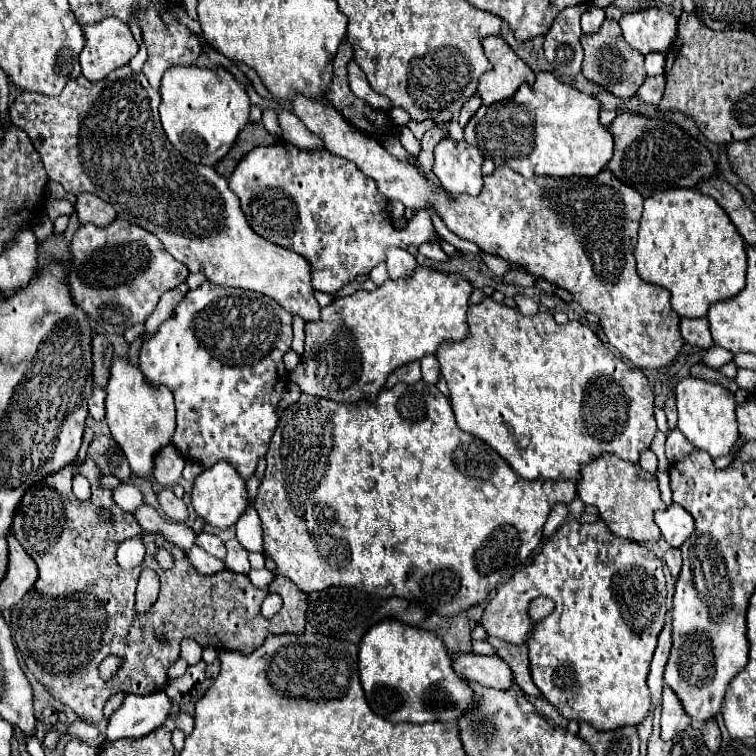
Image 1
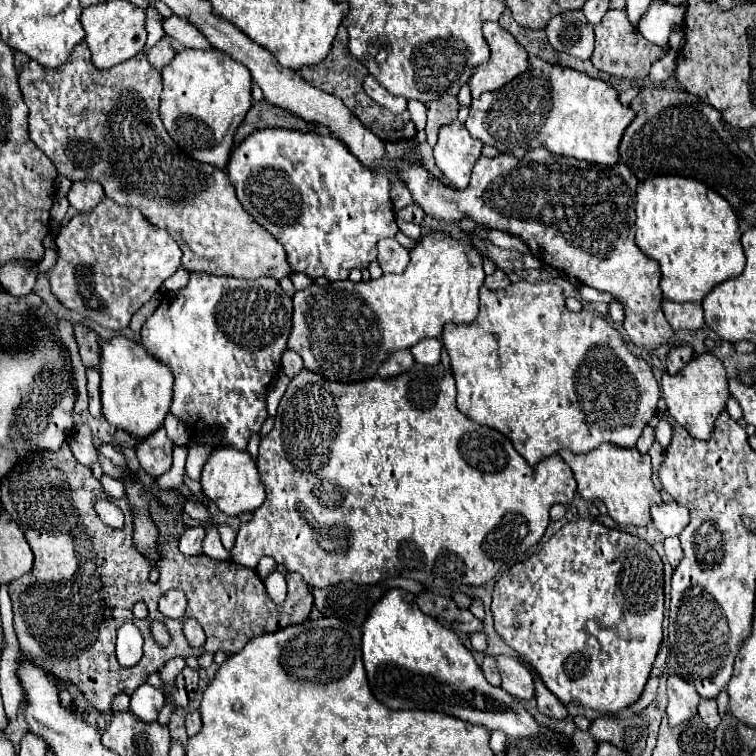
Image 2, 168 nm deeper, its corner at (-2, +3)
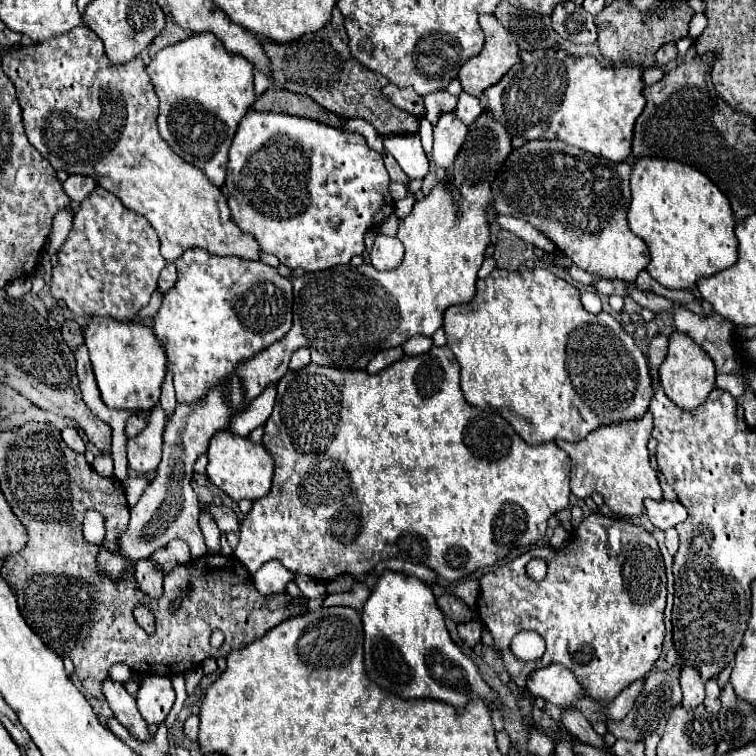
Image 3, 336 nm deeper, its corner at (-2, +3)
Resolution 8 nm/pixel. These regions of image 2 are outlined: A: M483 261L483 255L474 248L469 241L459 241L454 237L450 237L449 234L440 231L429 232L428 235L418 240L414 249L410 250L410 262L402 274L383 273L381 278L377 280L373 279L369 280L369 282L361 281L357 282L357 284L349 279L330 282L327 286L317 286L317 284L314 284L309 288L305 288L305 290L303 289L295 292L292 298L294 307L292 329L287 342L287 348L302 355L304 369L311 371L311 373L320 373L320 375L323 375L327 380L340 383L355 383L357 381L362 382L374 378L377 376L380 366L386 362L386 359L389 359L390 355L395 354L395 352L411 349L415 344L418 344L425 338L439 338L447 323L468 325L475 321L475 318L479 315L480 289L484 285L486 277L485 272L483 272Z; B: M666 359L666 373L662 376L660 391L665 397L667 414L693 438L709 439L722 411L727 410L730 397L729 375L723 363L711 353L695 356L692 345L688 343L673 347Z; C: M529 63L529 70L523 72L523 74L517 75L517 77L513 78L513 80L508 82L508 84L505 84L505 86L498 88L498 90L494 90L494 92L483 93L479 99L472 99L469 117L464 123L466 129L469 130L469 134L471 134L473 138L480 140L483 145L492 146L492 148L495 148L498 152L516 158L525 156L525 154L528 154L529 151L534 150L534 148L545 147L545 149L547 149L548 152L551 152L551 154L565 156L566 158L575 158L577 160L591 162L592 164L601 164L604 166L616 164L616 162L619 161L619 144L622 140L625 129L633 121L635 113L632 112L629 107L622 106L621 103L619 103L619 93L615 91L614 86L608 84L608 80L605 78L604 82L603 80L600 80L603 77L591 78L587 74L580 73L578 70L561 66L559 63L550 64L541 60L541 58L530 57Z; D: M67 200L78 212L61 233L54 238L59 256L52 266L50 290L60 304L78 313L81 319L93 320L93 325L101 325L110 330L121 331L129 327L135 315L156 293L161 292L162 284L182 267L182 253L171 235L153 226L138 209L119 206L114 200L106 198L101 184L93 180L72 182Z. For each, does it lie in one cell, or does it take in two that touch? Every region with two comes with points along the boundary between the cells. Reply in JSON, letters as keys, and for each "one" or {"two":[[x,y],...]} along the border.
{"A":"one","B":{"two":[[694,355],[675,375],[666,373]]},"C":"one","D":{"two":[[105,196],[91,210],[78,213]]}}

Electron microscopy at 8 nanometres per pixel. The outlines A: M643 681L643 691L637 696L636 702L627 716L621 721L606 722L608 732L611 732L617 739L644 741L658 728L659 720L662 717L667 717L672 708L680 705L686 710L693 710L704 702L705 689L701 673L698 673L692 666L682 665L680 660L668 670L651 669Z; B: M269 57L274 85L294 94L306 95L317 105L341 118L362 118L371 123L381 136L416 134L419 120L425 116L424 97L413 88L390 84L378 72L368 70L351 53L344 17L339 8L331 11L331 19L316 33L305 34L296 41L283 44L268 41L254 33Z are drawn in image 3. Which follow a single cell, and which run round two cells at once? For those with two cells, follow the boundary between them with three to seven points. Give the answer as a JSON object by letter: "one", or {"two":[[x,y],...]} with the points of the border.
{"A":{"two":[[682,665],[679,675],[680,704]]},"B":{"two":[[389,84],[381,92],[398,108],[405,109],[419,119]]}}

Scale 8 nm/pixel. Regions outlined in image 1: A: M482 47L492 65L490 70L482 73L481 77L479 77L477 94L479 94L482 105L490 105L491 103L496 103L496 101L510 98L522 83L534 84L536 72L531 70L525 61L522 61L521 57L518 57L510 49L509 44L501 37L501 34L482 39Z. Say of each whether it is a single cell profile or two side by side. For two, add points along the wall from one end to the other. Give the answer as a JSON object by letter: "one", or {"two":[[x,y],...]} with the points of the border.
{"A":"one"}

